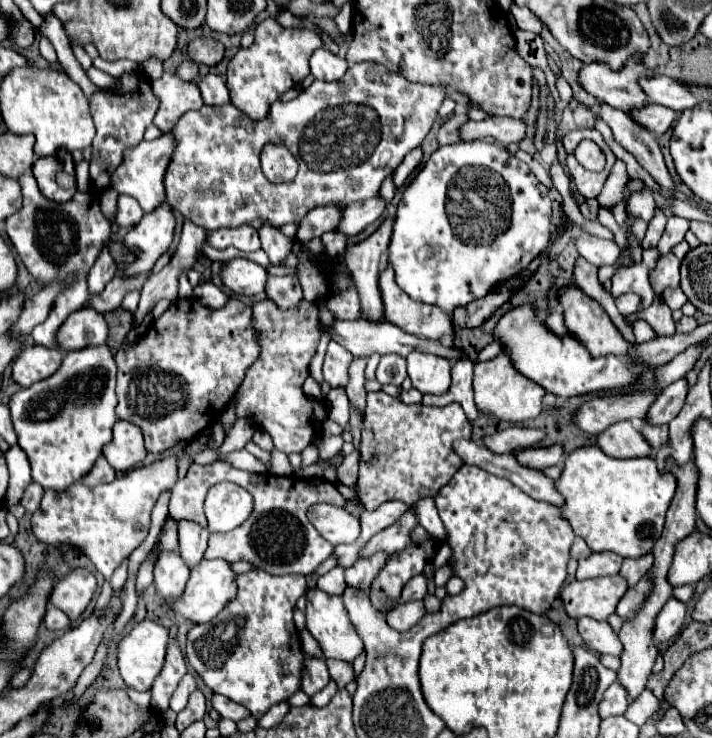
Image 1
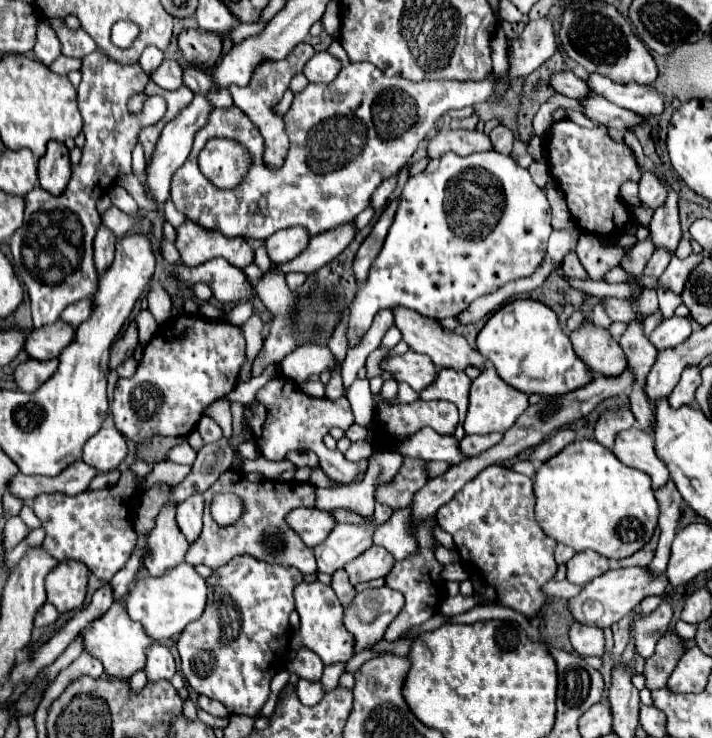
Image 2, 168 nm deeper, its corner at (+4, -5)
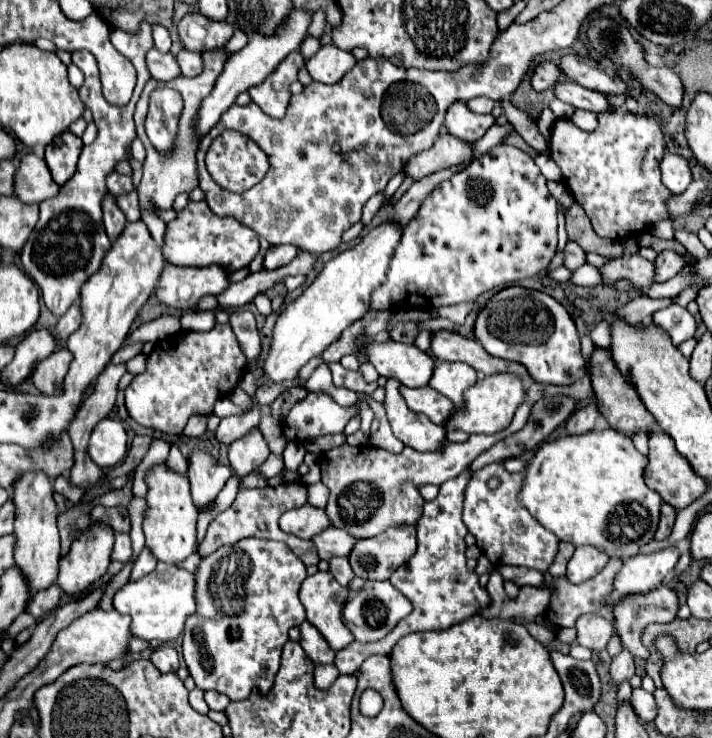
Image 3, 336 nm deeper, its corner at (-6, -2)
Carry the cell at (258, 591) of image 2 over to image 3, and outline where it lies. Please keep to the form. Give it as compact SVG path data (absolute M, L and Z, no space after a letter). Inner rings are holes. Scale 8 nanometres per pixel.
M248 537L202 557L194 577L196 613L186 621L182 651L196 687L214 689L232 701L246 699L254 687L262 695L268 693L280 667L288 629L306 619L298 599L306 565L280 541Z

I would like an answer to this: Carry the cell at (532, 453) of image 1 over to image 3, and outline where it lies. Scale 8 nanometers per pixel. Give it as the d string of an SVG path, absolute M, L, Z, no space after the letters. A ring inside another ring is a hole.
M590 403L590 405L586 405L586 407L580 407L580 409L574 411L572 417L566 421L566 433L568 433L568 435L580 435L580 433L592 431L598 417L600 417L600 413L598 413L598 409L596 409L594 403Z

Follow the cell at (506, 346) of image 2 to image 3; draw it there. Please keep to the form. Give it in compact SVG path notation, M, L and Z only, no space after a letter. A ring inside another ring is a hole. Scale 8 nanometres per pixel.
M518 285L492 295L480 309L474 323L474 339L494 357L522 363L534 381L544 385L572 385L586 373L586 361L580 353L580 337L568 311L550 295Z

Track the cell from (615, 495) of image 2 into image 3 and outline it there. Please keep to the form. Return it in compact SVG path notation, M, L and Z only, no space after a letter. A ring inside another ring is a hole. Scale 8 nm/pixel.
M614 429L588 431L582 435L564 435L546 441L538 447L536 455L524 469L524 481L518 493L520 505L524 505L534 519L538 519L548 531L552 531L560 541L572 543L574 547L592 545L608 553L608 557L628 559L636 555L644 545L654 539L658 529L662 499L656 491L648 489L644 483L644 467L648 457L636 451L630 437Z

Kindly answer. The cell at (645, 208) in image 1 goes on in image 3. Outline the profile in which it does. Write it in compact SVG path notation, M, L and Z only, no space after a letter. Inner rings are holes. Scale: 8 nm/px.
M666 153L666 157L660 163L660 169L662 169L662 183L672 193L684 193L686 187L692 183L690 165L682 155Z

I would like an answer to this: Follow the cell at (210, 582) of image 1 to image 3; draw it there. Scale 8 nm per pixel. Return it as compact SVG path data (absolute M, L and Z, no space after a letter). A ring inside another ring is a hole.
M158 563L152 573L120 587L112 597L112 605L118 613L126 613L132 617L134 637L140 637L144 641L152 641L152 639L172 641L182 633L184 621L196 611L194 577L192 573L178 569L176 565Z

